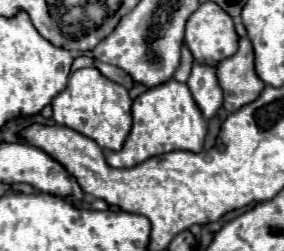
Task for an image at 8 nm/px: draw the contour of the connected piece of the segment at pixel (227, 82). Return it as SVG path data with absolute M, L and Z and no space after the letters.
M241 38L235 56L223 60L217 66L217 80L225 96L223 108L227 112L235 112L259 96L265 84L255 74L253 48L249 38Z

